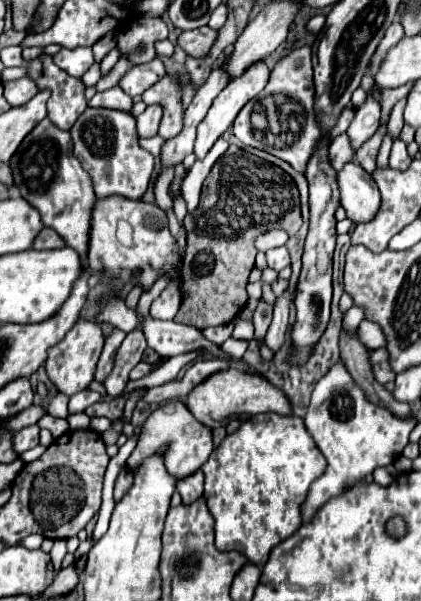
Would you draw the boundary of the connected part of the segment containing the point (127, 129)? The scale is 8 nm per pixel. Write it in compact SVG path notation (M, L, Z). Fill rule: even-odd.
M88 107L70 129L70 135L74 141L74 155L82 161L94 181L96 197L118 193L130 199L140 199L144 195L154 169L154 157L140 147L136 119L128 111Z

